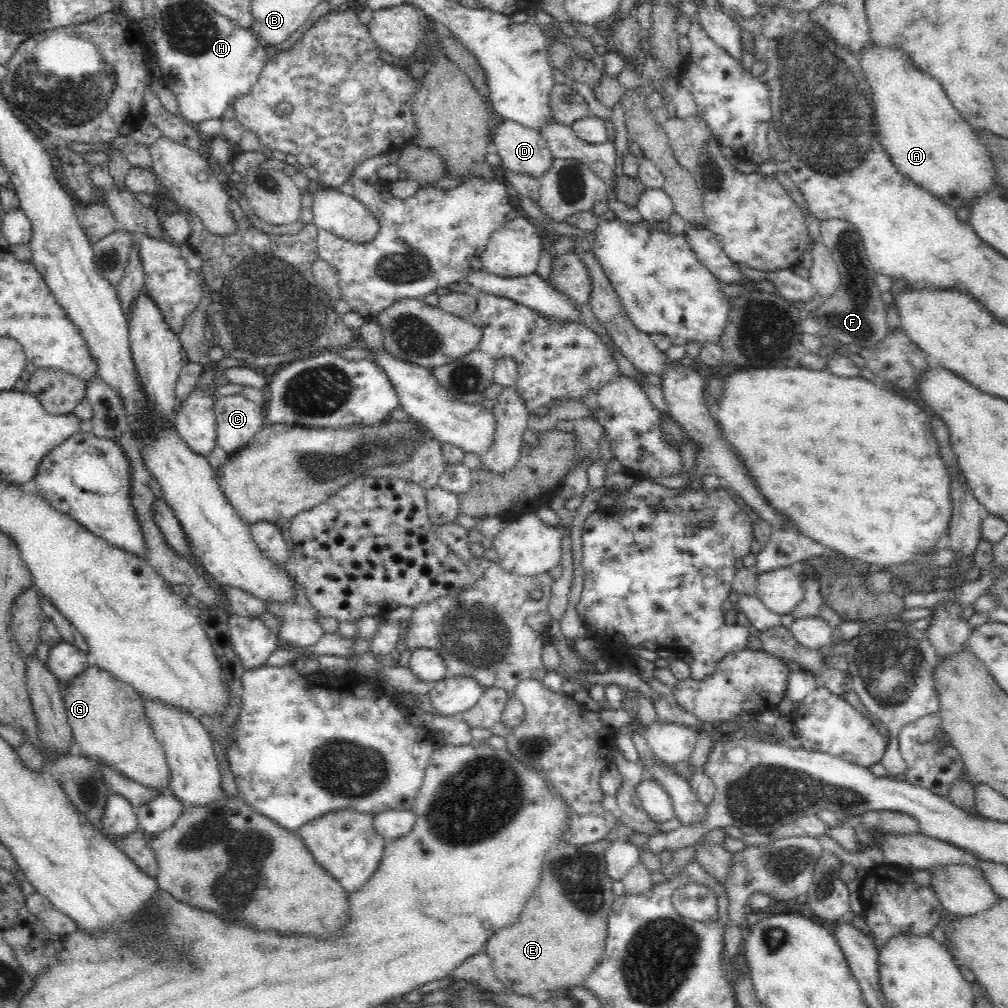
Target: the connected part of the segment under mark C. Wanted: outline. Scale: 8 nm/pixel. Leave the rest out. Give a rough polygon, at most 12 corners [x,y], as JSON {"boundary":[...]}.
{"boundary":[[243,394],[218,397],[217,445],[228,458],[266,424]]}

